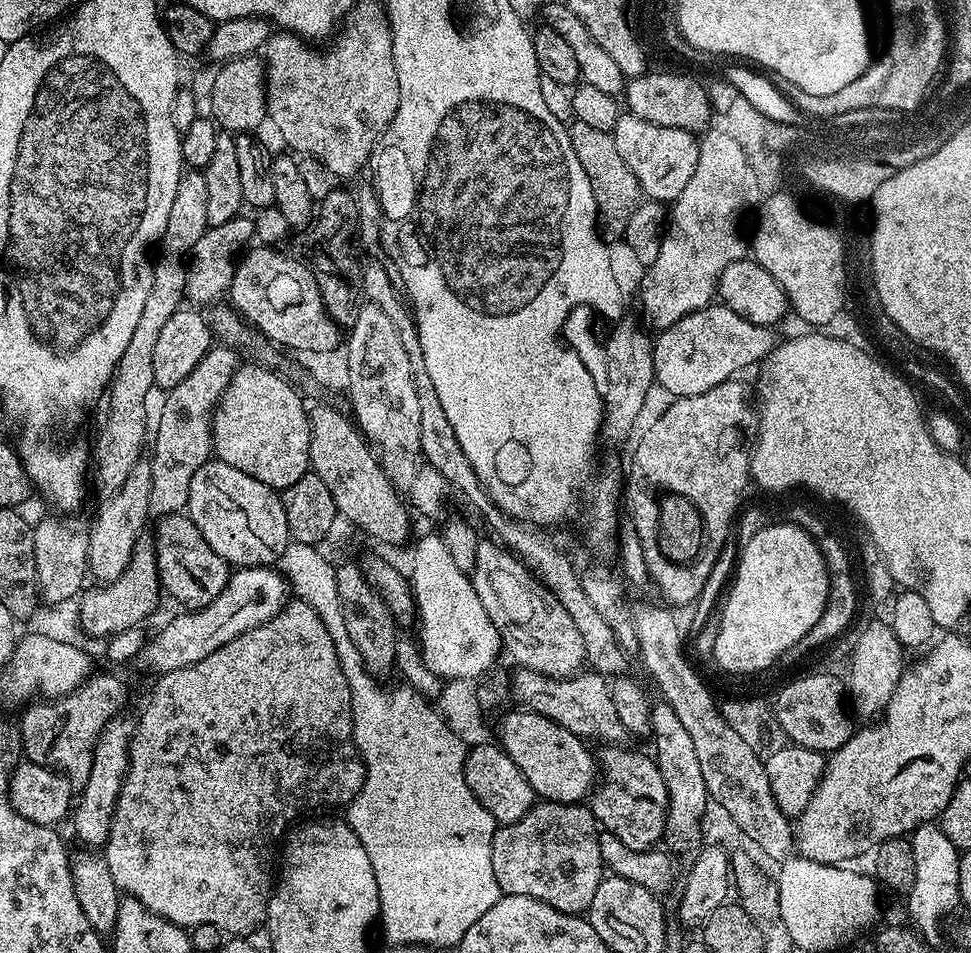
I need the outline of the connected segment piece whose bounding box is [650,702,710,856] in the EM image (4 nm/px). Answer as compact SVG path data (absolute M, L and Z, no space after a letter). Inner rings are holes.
M663 702L653 703L652 730L650 740L656 743L654 759L658 770L662 770L662 782L666 782L668 795L668 817L664 827L666 844L669 844L678 855L684 856L695 853L701 847L700 824L705 823L704 811L710 799L706 790L706 781L702 779L702 769L694 751L694 742L690 734L682 727L678 714L670 710L670 706Z

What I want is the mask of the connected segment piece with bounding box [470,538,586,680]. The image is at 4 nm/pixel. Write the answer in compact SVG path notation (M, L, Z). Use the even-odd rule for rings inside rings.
M489 539L480 541L470 579L483 609L499 629L503 651L512 655L513 665L553 676L555 680L577 675L586 661L582 635L573 619L551 590L532 577L521 560L495 539Z

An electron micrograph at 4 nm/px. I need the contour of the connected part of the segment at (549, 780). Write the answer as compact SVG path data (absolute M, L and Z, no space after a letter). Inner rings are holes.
M516 711L520 712L506 713L500 724L500 747L515 762L518 770L526 774L540 800L553 800L559 804L581 803L598 780L598 760L588 749L591 747L550 718L539 716L537 712Z

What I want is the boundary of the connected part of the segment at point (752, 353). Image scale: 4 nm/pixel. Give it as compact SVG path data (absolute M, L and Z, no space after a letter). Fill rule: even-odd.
M719 302L694 310L655 337L652 357L656 384L664 387L672 398L706 394L706 390L714 390L714 386L733 379L743 368L759 365L775 350L776 331L772 326L746 322L746 318Z

